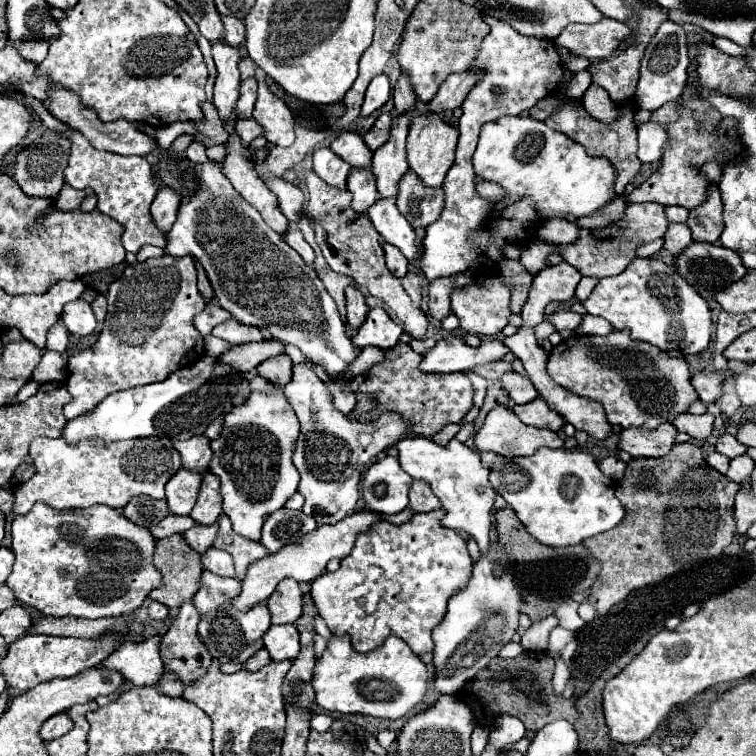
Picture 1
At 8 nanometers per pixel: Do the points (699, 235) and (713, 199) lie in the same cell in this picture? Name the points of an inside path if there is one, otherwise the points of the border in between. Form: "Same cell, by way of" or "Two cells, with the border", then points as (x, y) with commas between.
Same cell, by way of (710, 232), (703, 219)

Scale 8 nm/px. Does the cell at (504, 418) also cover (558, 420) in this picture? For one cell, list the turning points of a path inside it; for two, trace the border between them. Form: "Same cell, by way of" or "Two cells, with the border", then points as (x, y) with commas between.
Two cells, with the border (512, 406), (512, 411), (526, 425), (545, 427), (557, 432)

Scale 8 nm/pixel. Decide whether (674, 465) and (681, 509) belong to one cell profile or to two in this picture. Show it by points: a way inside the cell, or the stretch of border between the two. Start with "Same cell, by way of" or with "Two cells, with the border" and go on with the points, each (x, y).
Same cell, by way of (680, 489)

